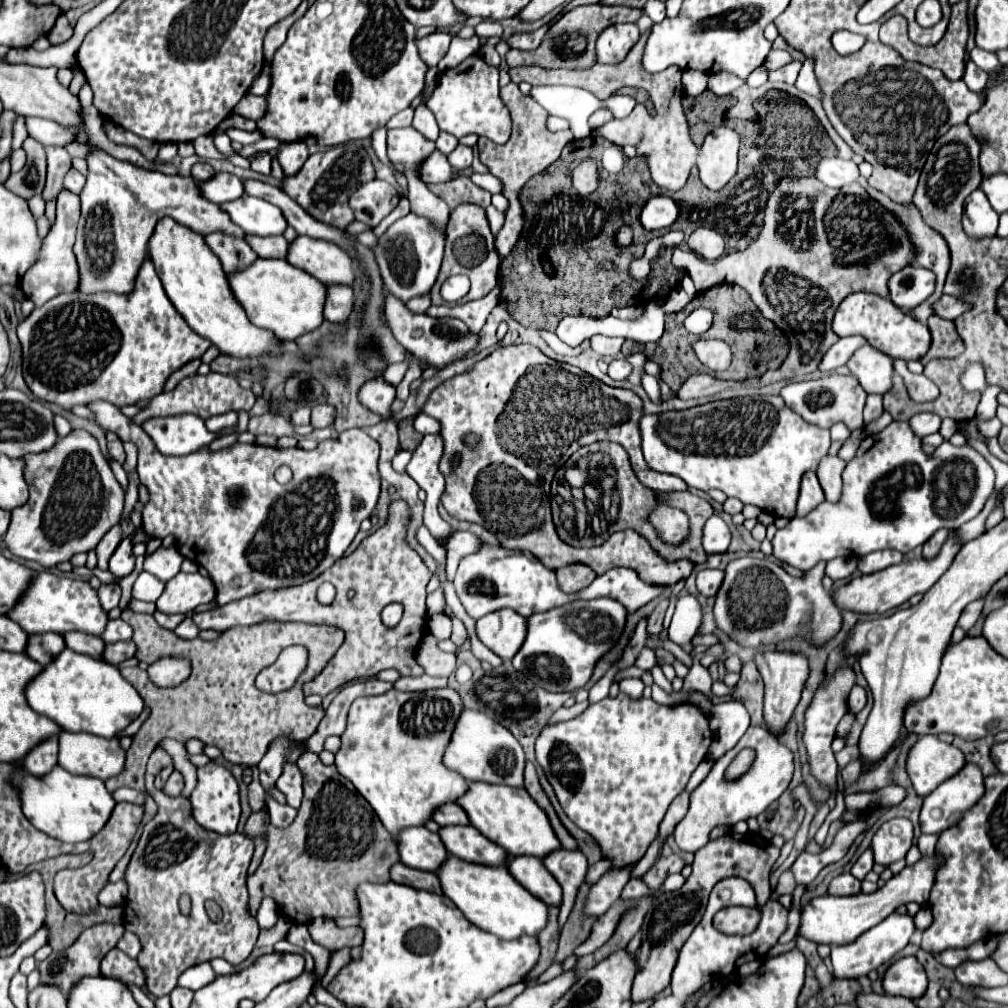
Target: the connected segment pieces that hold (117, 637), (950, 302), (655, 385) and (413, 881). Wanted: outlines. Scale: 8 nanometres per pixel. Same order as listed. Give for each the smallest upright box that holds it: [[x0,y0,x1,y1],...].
[[103,619,131,643],[933,295,971,319],[643,375,663,405],[391,863,443,895]]

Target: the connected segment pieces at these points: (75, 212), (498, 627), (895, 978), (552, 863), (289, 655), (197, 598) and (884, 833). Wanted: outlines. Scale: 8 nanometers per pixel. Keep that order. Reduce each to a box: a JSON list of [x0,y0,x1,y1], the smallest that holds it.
[[21,189,79,307],[477,609,527,659],[883,957,927,999],[543,849,589,925],[257,647,307,693],[157,571,215,613],[873,819,913,865]]

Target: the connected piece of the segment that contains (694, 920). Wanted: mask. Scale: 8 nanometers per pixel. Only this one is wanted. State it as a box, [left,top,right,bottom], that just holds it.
[631,831,779,1003]

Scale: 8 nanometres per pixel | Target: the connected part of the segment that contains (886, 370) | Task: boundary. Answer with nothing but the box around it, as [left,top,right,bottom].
[847,345,893,395]

